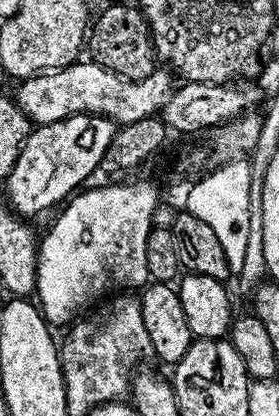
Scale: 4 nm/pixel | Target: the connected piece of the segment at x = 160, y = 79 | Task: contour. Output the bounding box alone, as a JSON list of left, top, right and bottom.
[16,60,176,126]

